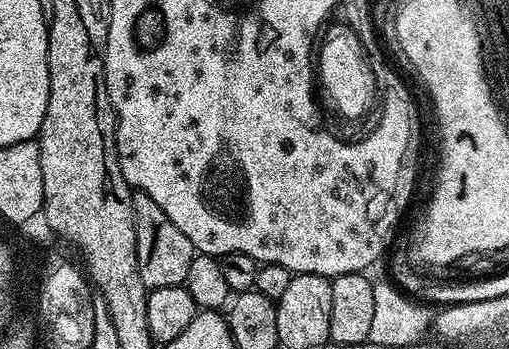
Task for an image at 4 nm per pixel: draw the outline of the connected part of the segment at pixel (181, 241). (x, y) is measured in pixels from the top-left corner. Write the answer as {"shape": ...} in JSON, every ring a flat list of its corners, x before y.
{"shape":[[132,192,133,215,137,231,137,271,141,275,141,283,149,291,157,287,173,287,183,285,189,275,189,263,193,263,196,250,184,233,173,224,173,219,149,199,149,195]]}

